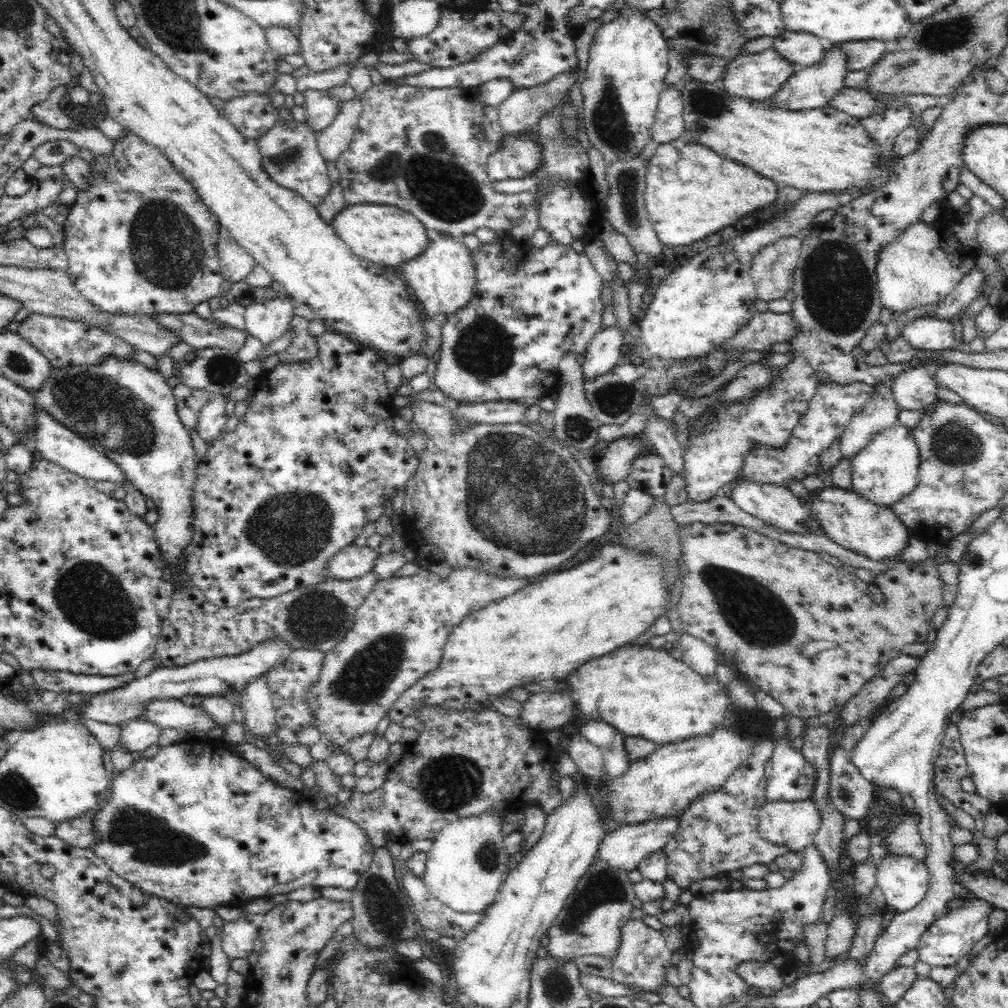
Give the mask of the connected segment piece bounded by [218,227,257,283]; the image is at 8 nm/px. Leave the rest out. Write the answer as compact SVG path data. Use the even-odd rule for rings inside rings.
M220 228L218 258L221 273L230 282L244 281L257 262L245 248L242 248L227 228Z

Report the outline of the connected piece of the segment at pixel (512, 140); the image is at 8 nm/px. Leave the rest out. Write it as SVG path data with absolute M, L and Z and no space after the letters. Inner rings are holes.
M522 129L517 133L503 133L498 148L487 158L490 180L526 178L542 166L542 147L534 131Z

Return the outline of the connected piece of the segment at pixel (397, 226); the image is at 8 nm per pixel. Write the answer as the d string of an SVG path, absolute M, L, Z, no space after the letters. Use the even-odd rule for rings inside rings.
M380 203L348 204L334 216L331 225L336 236L339 236L356 256L386 266L400 266L408 259L416 257L424 250L428 238L425 228L413 214L397 206L384 206Z

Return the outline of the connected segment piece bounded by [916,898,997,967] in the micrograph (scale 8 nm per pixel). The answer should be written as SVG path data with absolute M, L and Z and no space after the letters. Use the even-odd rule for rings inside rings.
M972 898L965 900L960 908L936 918L931 926L928 926L920 940L918 940L916 953L918 961L925 962L928 966L948 966L956 963L964 955L969 954L973 947L983 940L988 934L990 915L997 910L996 906L986 900Z

